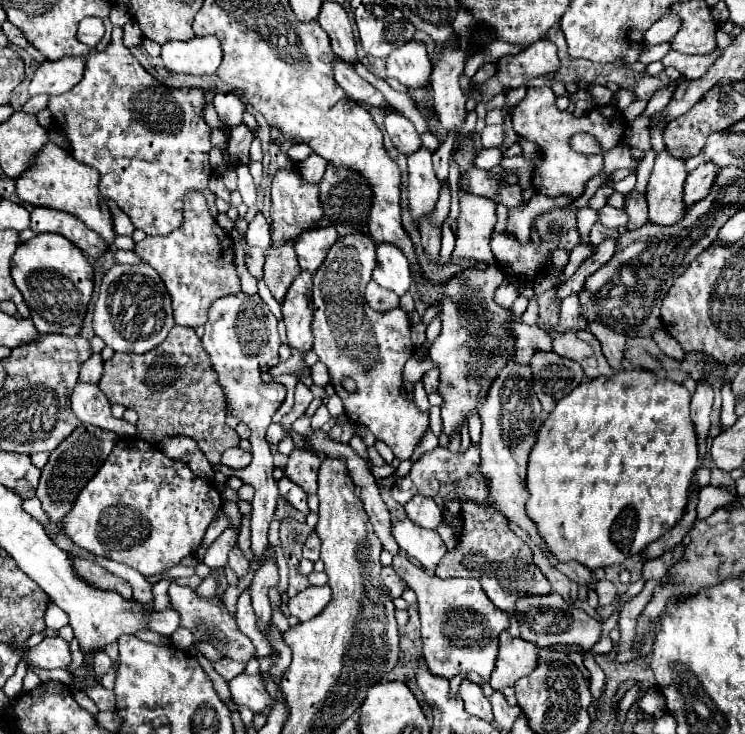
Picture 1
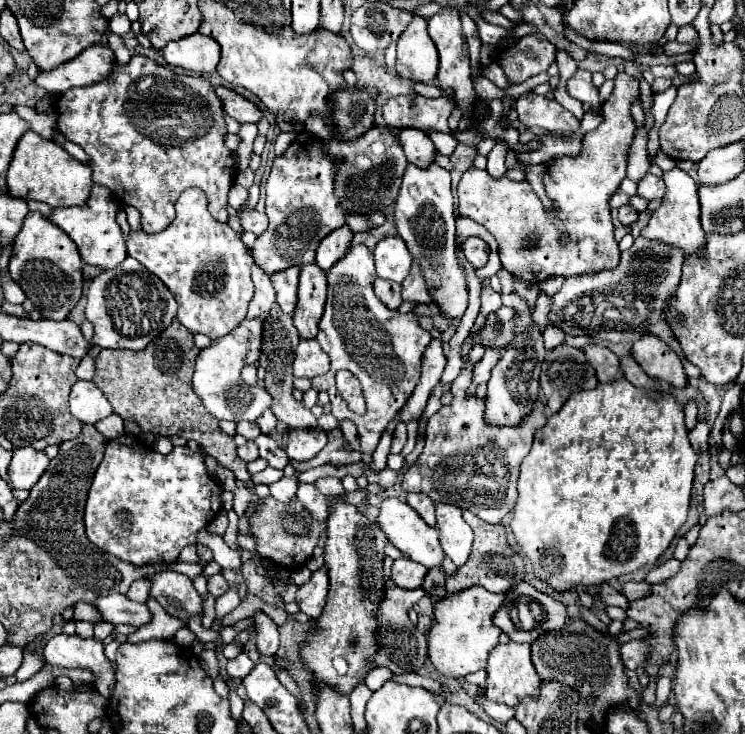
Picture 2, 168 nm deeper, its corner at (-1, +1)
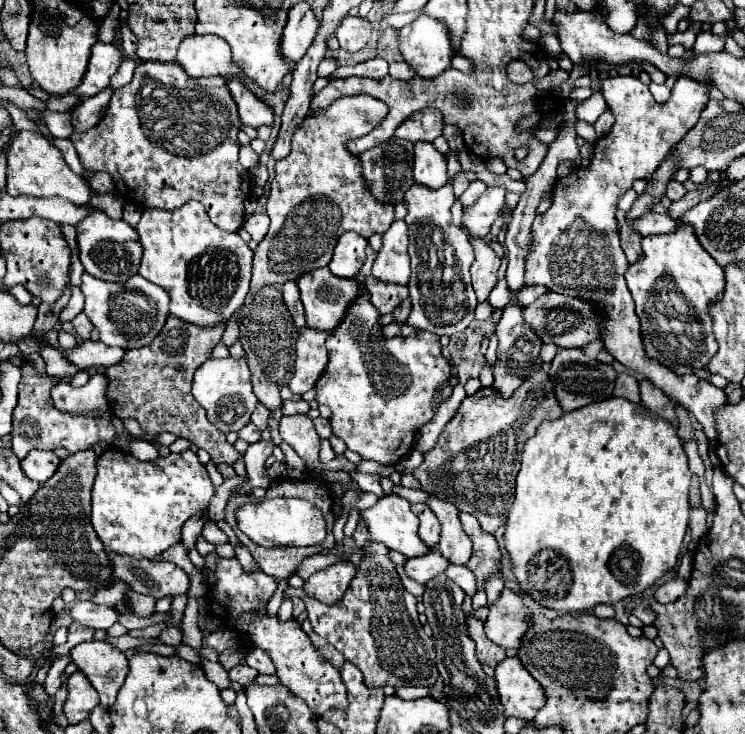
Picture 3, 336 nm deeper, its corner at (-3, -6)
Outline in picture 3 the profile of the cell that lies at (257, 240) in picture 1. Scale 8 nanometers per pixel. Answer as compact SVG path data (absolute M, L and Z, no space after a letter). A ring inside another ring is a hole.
M252 213L246 217L243 224L244 229L250 233L251 238L260 243L264 239L264 235L268 233L270 227L270 219L266 213Z

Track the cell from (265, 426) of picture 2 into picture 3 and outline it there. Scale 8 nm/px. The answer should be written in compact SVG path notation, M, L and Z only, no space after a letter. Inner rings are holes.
M258 403L258 405L256 405L256 411L252 413L252 423L254 423L260 431L264 431L264 429L268 427L268 417L270 417L270 411L268 411L262 403Z

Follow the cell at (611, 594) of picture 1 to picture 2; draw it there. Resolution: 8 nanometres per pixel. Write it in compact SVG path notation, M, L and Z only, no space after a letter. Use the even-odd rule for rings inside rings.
M626 582L624 586L622 586L622 594L632 602L632 600L638 600L638 598L642 598L642 596L646 596L646 594L650 594L650 584L646 584L646 582Z

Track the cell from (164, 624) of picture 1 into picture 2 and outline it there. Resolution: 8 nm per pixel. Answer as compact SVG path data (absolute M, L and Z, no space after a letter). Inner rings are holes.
M110 594L96 600L96 606L104 620L110 624L132 624L136 628L152 620L152 612L146 604L134 602L124 594Z

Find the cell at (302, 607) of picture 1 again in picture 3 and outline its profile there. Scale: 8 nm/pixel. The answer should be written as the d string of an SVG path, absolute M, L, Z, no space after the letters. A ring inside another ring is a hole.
M340 561L310 575L310 579L306 579L304 583L304 589L310 597L316 597L318 601L332 605L344 595L354 575L356 567L350 561Z

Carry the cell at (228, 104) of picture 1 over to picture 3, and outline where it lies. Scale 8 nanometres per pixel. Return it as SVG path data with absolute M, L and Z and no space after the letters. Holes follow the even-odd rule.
M232 79L228 83L228 89L232 91L232 97L238 105L238 113L244 125L252 125L252 127L272 125L272 119L274 119L272 107L260 101L240 79Z

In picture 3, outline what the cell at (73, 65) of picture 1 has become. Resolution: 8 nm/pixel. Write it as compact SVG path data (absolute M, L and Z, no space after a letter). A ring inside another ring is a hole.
M96 43L92 47L88 71L82 83L72 91L80 97L92 97L110 85L110 77L118 71L122 53L112 43Z

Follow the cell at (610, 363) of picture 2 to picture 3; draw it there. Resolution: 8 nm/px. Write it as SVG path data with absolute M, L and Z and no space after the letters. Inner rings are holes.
M620 373L620 375L618 375L614 395L616 395L616 397L624 397L624 399L632 401L634 405L640 405L640 403L642 403L642 399L640 399L640 389L638 389L638 381L636 381L632 375L626 375L626 373Z

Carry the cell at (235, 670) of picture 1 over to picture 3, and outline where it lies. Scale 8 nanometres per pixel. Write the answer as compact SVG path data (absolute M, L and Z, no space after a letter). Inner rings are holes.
M236 665L236 667L232 667L228 671L230 681L234 681L238 685L250 685L250 683L254 683L256 675L258 675L258 671L252 669L252 667L248 667L248 665Z

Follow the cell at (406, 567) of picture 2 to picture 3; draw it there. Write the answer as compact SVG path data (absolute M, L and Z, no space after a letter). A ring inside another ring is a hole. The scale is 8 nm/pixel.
M434 547L428 551L428 555L420 555L420 557L412 557L406 561L404 571L408 573L408 577L412 577L418 583L426 583L432 577L444 573L448 569L448 559L444 559L444 555L440 555L440 551Z

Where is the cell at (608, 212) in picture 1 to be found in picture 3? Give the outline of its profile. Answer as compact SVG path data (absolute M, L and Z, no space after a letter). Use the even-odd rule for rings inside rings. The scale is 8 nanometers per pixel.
M646 213L632 223L632 227L644 237L646 235L668 235L676 231L676 225L678 223L672 217L660 215L660 213Z

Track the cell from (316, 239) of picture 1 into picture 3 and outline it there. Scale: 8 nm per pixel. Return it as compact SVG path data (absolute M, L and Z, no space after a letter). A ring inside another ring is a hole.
M344 233L338 239L334 249L334 257L330 261L330 271L338 277L356 277L364 259L366 259L366 245L368 241L356 233Z

